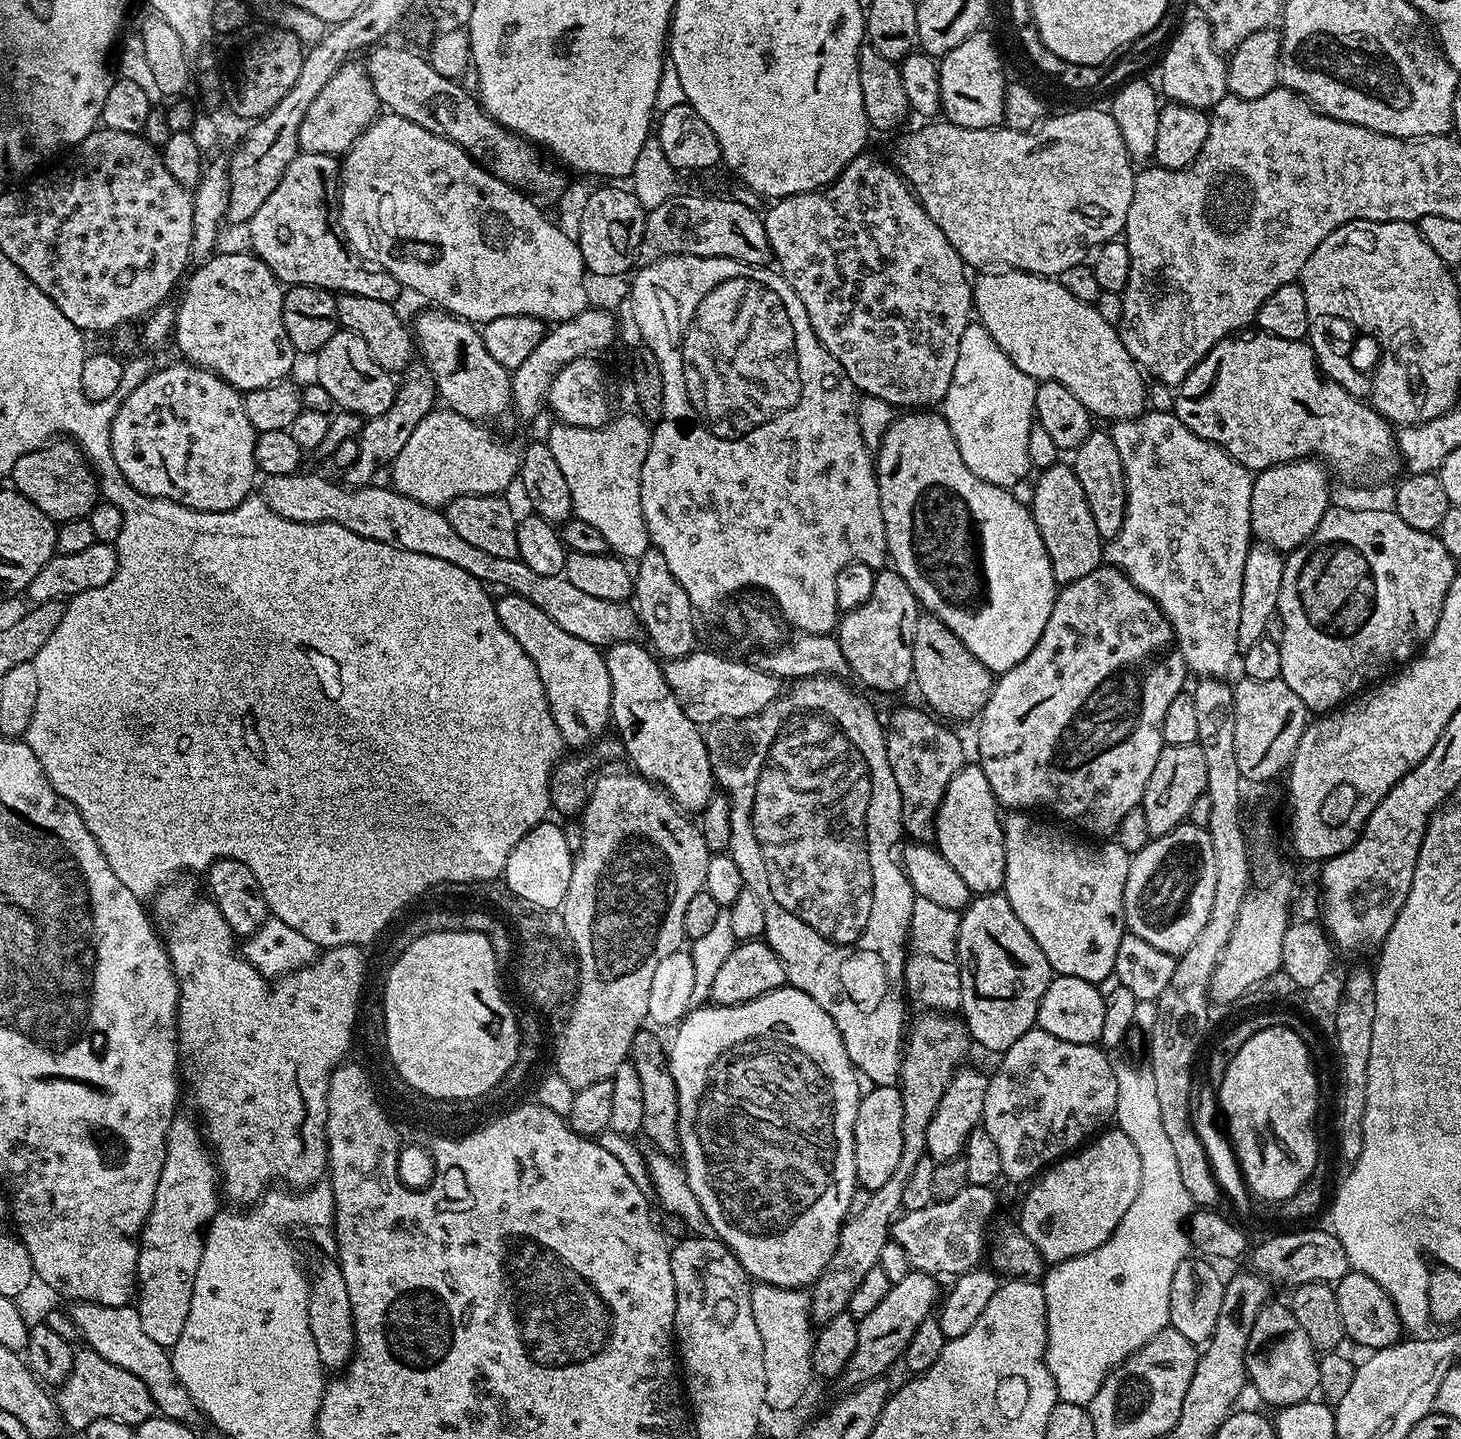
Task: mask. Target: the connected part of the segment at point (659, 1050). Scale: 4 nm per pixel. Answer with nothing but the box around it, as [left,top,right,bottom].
[630,1030,680,1157]

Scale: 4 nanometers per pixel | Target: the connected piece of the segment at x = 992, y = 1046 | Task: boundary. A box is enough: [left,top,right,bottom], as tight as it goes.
[956,892,1054,1054]

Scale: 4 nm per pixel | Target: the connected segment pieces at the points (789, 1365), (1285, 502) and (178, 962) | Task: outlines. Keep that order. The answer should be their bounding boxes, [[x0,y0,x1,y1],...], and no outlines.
[[751,1283,813,1412],[1250,458,1330,554],[150,878,356,1206]]

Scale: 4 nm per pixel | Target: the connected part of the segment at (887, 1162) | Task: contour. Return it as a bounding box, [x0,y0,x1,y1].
[854,1087,902,1192]

